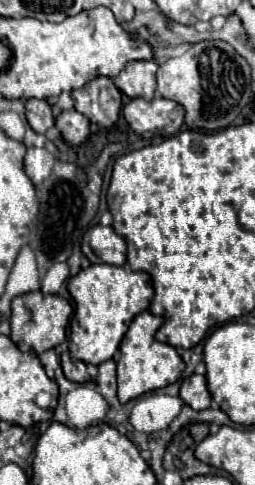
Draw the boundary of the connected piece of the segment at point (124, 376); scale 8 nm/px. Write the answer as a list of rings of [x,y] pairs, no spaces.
[[[146,310],[134,318],[134,322],[130,324],[128,332],[124,334],[124,338],[120,342],[122,356],[118,360],[118,400],[122,404],[126,404],[132,398],[142,396],[144,392],[158,390],[158,388],[164,388],[164,386],[176,382],[184,372],[184,360],[176,352],[176,348],[162,344],[154,338],[154,334],[162,326],[162,322],[164,322],[164,318],[158,318]]]

